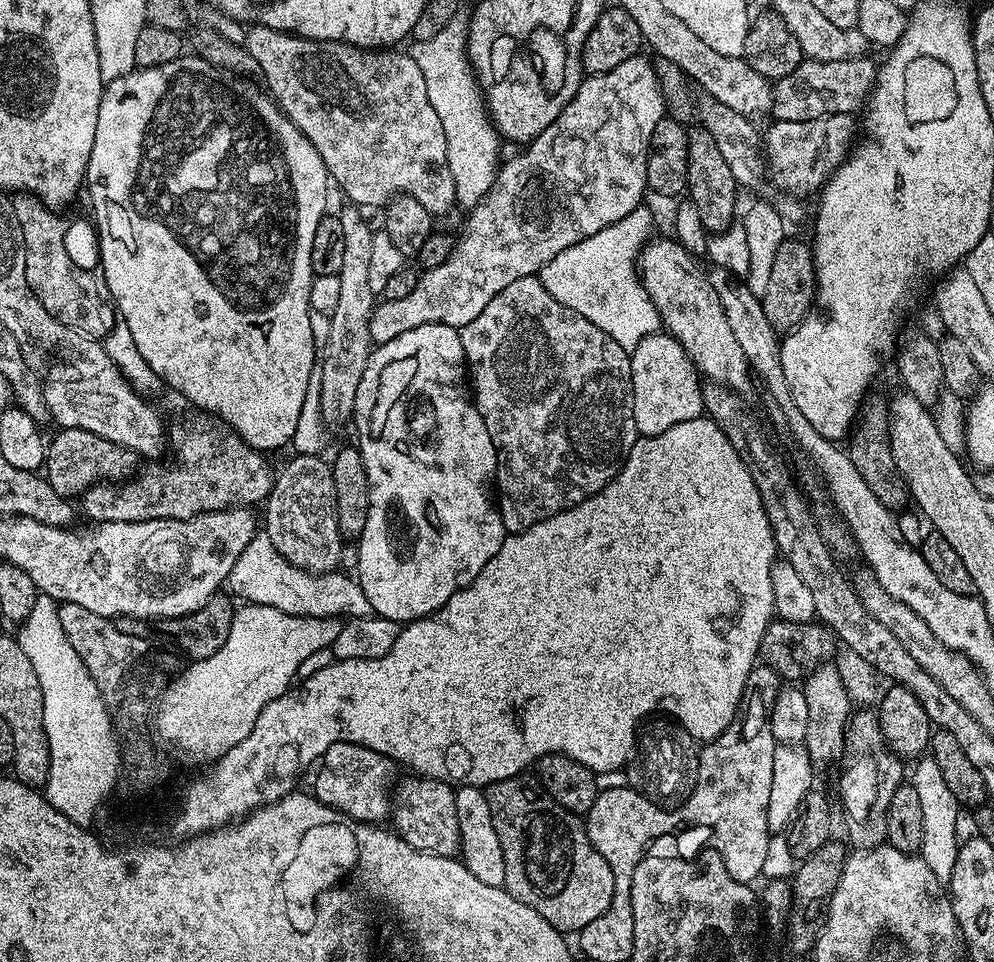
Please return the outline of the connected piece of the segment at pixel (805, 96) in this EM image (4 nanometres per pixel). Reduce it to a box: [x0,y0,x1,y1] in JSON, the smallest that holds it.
[771,58,878,122]

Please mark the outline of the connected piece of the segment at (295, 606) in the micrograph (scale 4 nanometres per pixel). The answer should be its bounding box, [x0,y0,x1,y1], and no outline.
[226,534,373,620]

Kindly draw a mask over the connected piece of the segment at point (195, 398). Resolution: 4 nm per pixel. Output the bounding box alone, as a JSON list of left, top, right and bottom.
[86,54,330,454]

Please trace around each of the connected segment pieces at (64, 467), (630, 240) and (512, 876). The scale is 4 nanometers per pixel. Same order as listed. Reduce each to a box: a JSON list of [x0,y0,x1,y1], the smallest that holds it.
[[46,428,141,498],[538,206,661,354],[486,774,616,934]]

